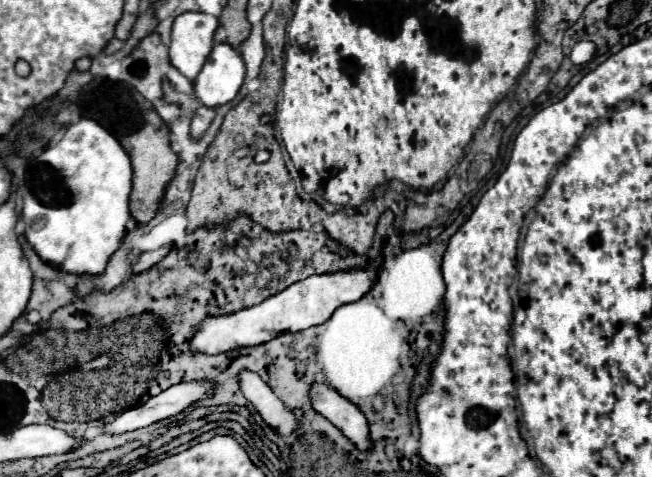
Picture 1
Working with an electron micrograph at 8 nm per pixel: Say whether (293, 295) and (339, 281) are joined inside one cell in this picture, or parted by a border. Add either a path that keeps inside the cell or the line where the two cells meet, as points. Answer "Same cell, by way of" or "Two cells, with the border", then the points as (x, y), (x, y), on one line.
Same cell, by way of (295, 301)

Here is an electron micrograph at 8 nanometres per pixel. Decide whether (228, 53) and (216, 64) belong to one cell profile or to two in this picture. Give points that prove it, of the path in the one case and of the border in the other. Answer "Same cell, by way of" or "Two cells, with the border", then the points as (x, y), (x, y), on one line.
Same cell, by way of (222, 60)

